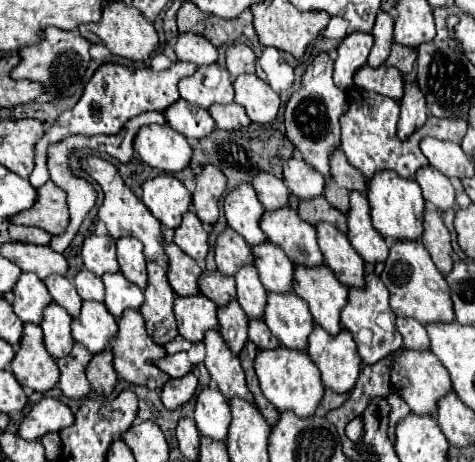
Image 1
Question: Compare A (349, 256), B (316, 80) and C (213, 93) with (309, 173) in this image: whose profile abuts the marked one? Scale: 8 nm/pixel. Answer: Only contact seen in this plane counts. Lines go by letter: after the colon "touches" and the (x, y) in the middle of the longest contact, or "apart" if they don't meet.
A: apart
B: touches (314, 167)
C: apart

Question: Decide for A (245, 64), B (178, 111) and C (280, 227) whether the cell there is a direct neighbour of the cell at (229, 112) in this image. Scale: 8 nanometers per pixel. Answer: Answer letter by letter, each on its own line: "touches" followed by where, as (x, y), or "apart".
A: apart
B: touches (212, 118)
C: apart

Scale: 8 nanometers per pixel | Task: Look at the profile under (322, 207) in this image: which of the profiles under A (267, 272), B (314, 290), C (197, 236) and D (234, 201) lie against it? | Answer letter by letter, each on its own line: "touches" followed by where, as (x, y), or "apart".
A: apart
B: apart
C: apart
D: apart

